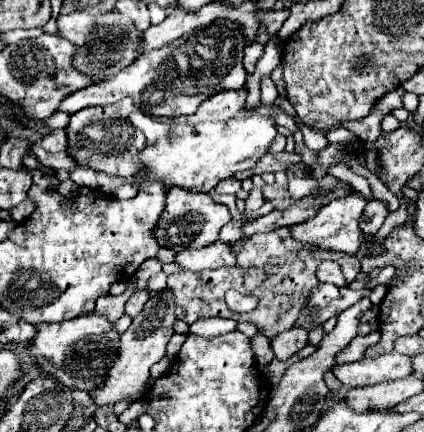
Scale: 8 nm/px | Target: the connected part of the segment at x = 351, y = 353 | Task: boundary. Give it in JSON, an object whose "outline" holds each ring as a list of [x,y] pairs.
{"outline":[[[373,330],[366,336],[356,336],[350,344],[341,351],[335,358],[335,364],[341,364],[344,362],[354,362],[360,360],[370,346],[375,345],[380,340],[380,331]]]}

